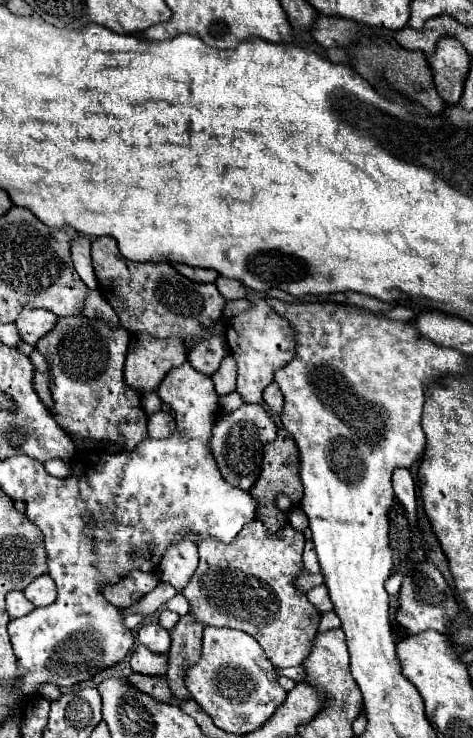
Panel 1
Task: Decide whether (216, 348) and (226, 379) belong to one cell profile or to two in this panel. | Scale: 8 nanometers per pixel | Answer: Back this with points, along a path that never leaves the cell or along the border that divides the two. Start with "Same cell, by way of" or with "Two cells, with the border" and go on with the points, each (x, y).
Two cells, with the border (211, 376), (218, 370), (218, 367), (220, 367), (220, 365), (222, 364), (224, 357), (226, 357), (226, 355), (229, 352)

